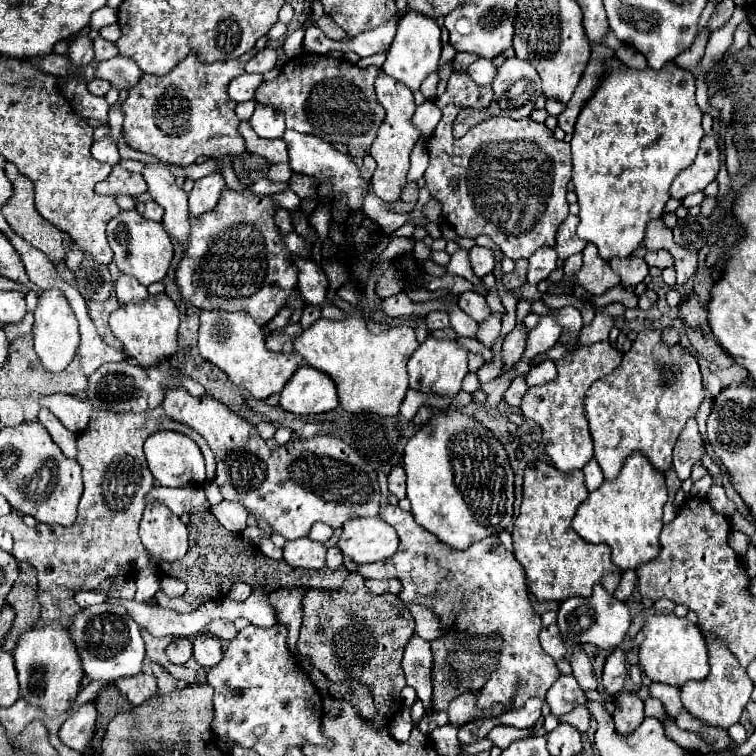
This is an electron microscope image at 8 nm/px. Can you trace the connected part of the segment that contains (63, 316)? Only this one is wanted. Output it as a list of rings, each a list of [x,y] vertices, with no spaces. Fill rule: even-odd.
[[[55,288],[51,292],[43,292],[37,300],[33,340],[35,340],[35,352],[41,360],[41,366],[47,372],[63,372],[71,364],[71,360],[75,358],[77,346],[79,346],[77,320],[73,316],[73,310],[67,304],[65,296],[61,296],[61,292],[55,292]]]

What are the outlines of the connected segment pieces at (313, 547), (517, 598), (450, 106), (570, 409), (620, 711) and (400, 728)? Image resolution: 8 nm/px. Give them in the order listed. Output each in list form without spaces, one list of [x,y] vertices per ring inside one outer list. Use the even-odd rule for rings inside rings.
[[[299,538],[295,542],[285,542],[283,558],[293,568],[323,568],[327,548],[321,542],[309,538]]]
[[[399,506],[381,508],[379,516],[395,528],[399,536],[397,552],[373,564],[361,564],[359,574],[377,580],[397,578],[403,584],[403,602],[421,604],[437,616],[443,624],[443,630],[457,630],[465,634],[497,634],[503,644],[497,654],[481,654],[479,666],[481,676],[487,674],[487,682],[481,686],[477,696],[479,710],[491,710],[493,704],[505,706],[505,710],[519,710],[533,696],[545,698],[547,690],[561,676],[555,660],[545,654],[539,644],[541,616],[533,610],[529,602],[527,582],[523,576],[521,564],[515,560],[497,536],[471,544],[467,550],[455,550],[439,542],[431,532],[421,528],[411,512],[401,510]]]
[[[453,72],[443,96],[435,100],[441,108],[443,118],[437,124],[433,136],[429,138],[427,150],[431,156],[429,168],[425,170],[425,180],[431,196],[443,204],[443,220],[447,220],[457,236],[477,238],[487,234],[507,258],[519,260],[529,258],[541,246],[555,246],[555,234],[559,224],[569,216],[569,204],[565,200],[567,182],[571,180],[571,146],[563,140],[555,140],[553,132],[545,124],[537,124],[531,118],[513,120],[509,116],[493,116],[471,128],[463,138],[455,140],[451,136],[451,124],[463,108],[487,108],[493,100],[491,86],[479,86],[465,72]],[[457,178],[459,188],[453,190],[449,180]]]
[[[609,342],[583,346],[557,362],[557,370],[559,370],[557,380],[547,382],[543,386],[531,386],[523,396],[521,412],[525,418],[531,418],[541,426],[545,452],[549,454],[557,470],[571,472],[583,468],[593,458],[593,442],[583,412],[583,396],[595,380],[607,376],[607,372],[613,372],[615,364],[619,362],[621,362],[621,354]]]
[[[621,690],[619,694],[615,694],[613,702],[615,702],[613,720],[619,734],[627,734],[643,722],[643,700],[639,696],[635,696],[633,692]]]
[[[403,706],[399,714],[395,714],[395,718],[391,720],[389,724],[389,732],[395,740],[407,740],[409,738],[409,732],[413,728],[413,720],[411,720],[411,708],[409,706]]]

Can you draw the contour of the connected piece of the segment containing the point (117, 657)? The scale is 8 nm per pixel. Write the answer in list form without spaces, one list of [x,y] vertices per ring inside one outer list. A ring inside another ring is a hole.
[[[111,602],[87,606],[77,616],[73,616],[71,626],[67,630],[79,652],[83,672],[87,678],[113,682],[117,678],[135,676],[141,672],[141,662],[145,658],[145,644],[139,626],[133,622],[133,618],[127,614],[123,606]]]

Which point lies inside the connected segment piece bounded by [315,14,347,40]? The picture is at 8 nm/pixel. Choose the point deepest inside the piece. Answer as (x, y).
(328, 27)

